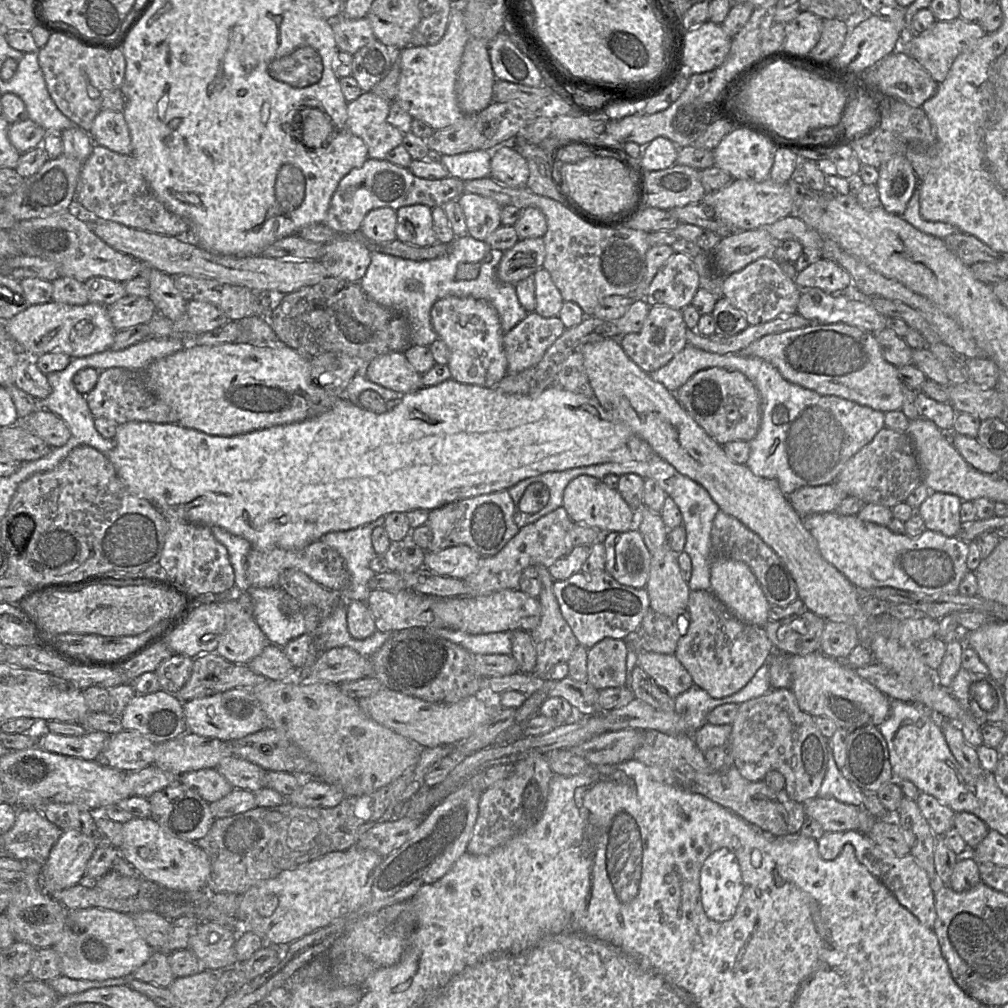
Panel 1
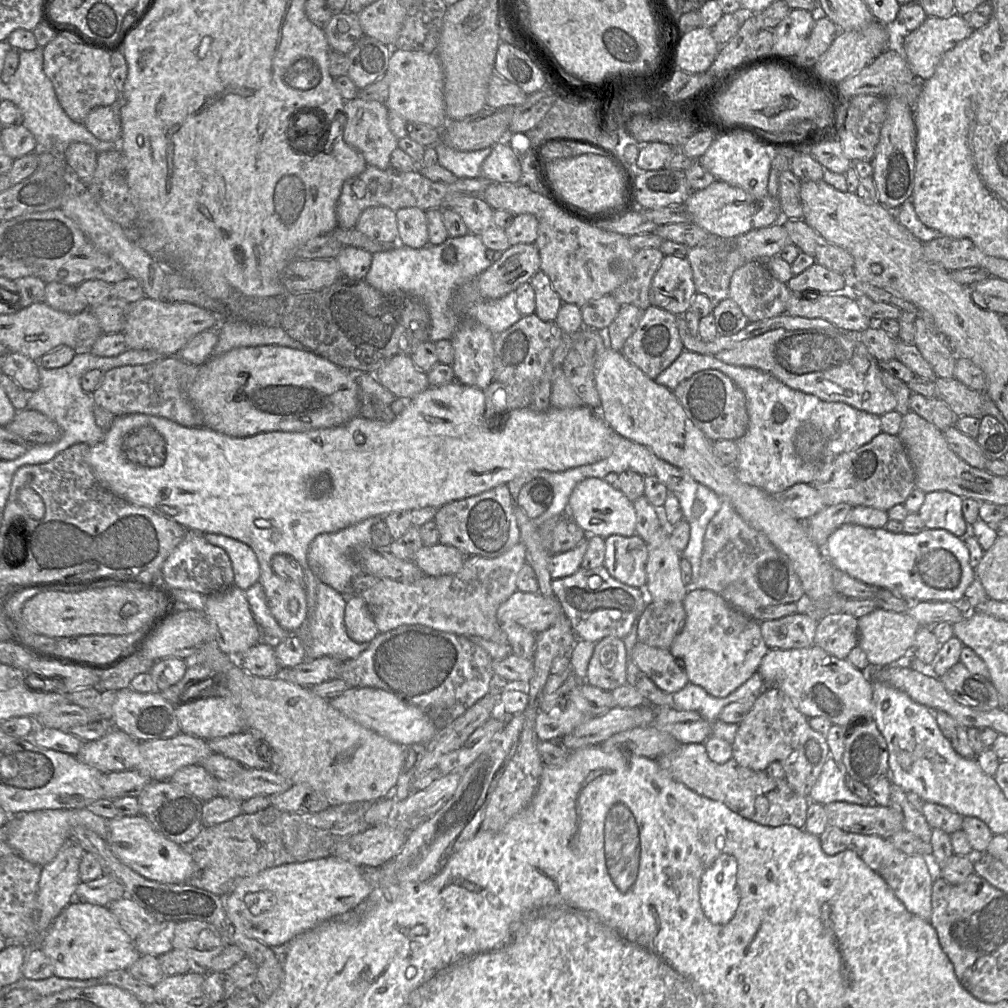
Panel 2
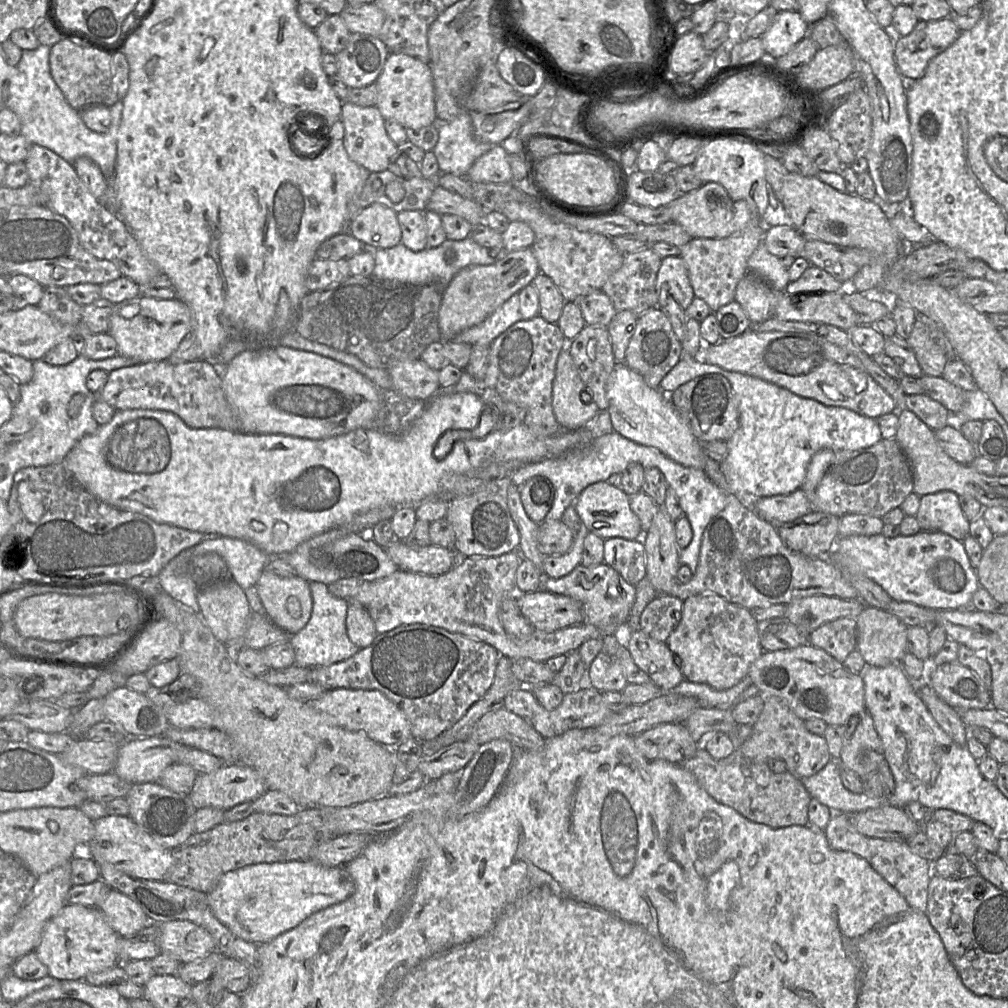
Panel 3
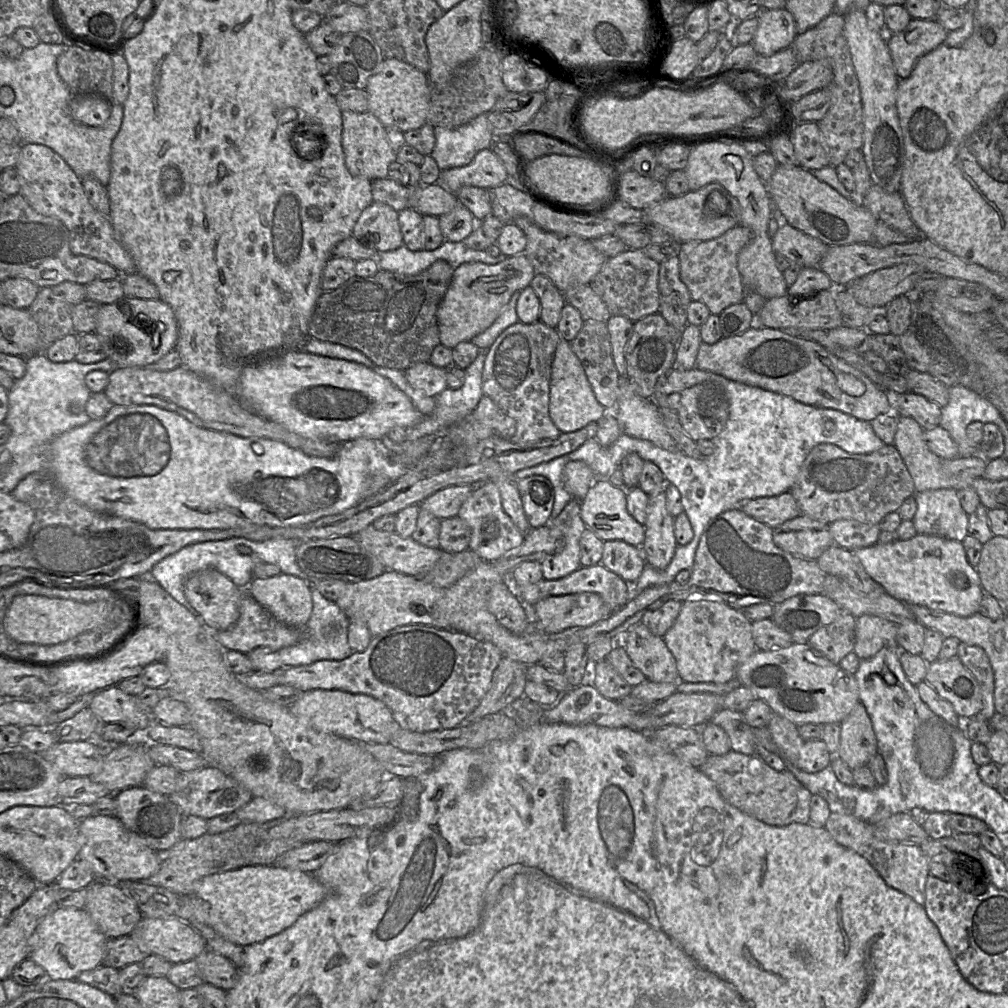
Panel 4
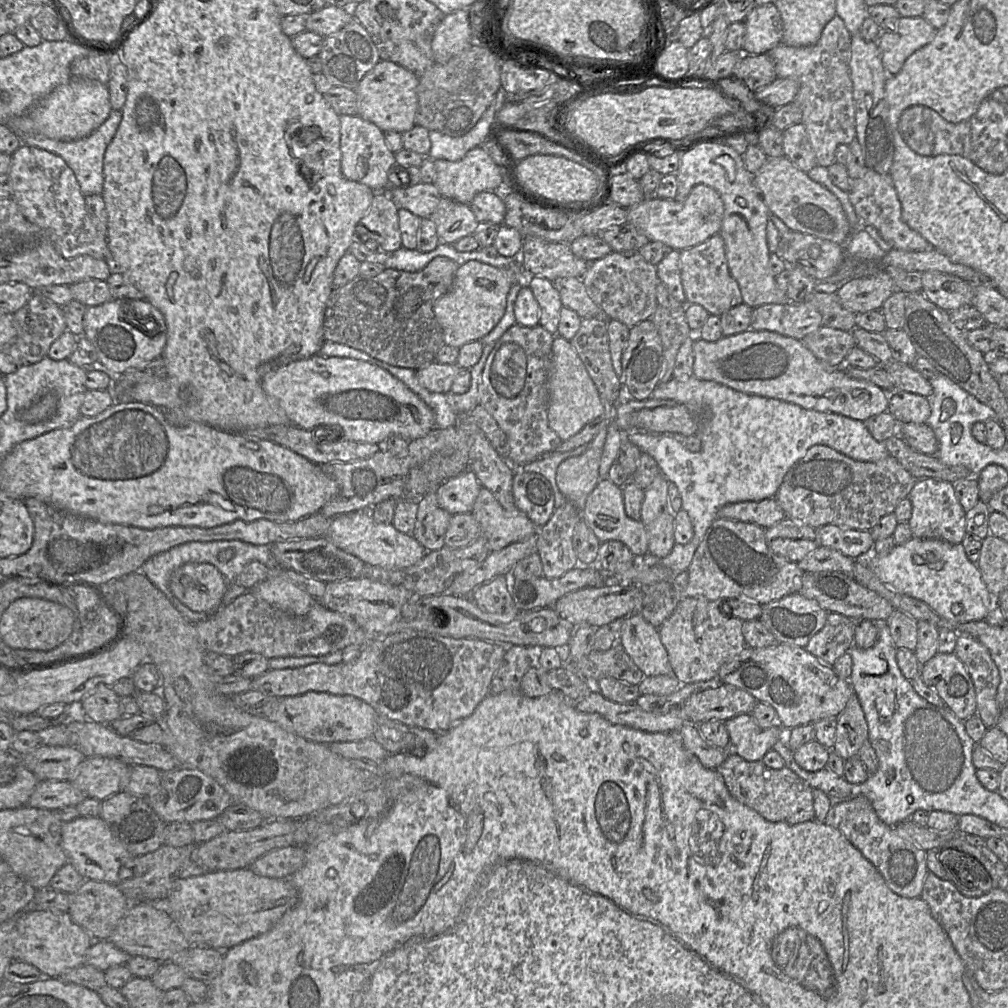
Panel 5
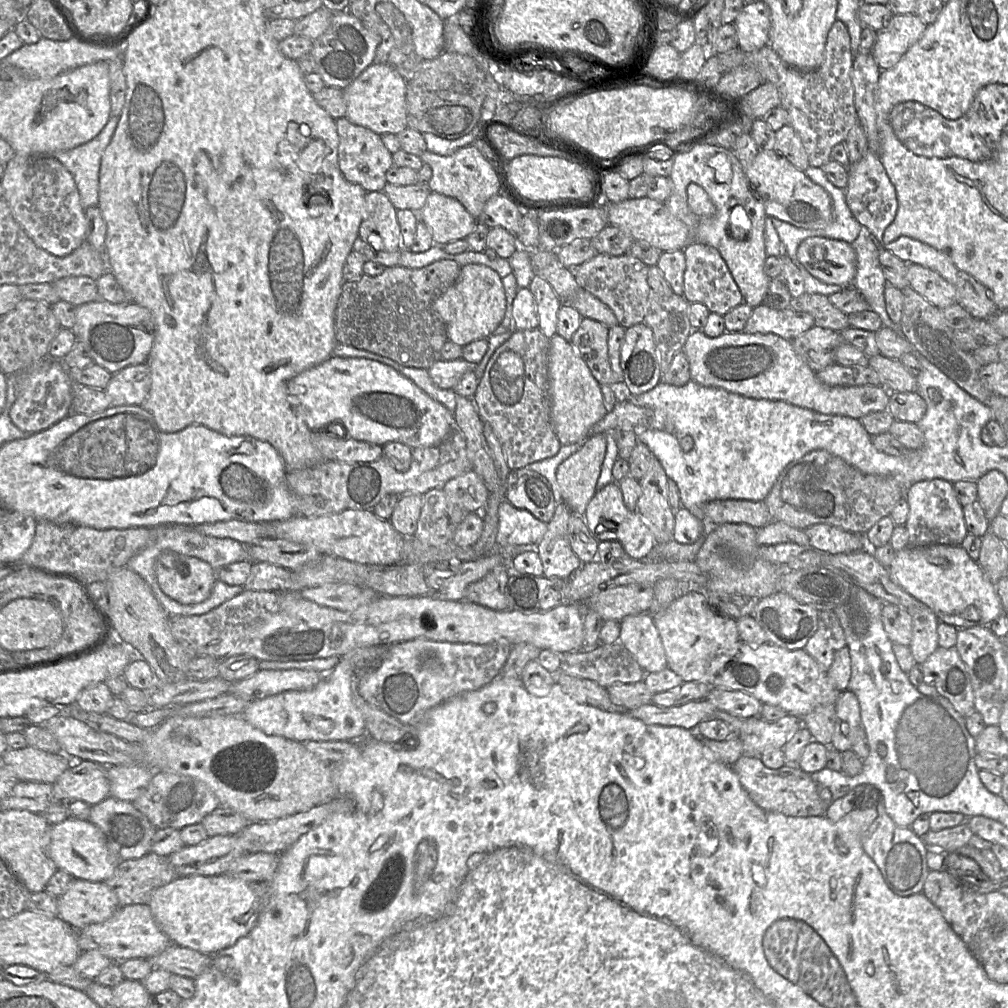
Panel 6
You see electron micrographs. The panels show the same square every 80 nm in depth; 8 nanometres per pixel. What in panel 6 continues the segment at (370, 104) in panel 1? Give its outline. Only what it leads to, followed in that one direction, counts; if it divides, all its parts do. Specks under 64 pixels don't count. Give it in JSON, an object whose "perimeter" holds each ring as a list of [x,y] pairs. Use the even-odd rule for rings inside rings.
{"perimeter":[[[346,117],[335,120],[339,136],[338,163],[344,178],[359,184],[366,192],[383,191],[387,184],[386,172],[393,166],[393,159],[381,136],[366,127],[352,123]]]}

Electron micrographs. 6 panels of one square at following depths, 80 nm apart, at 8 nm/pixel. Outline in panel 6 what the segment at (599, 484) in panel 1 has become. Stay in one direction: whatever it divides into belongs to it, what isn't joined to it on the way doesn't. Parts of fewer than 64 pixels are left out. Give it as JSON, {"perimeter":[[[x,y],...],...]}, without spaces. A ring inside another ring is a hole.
{"perimeter":[[[611,482],[600,490],[597,490],[590,502],[587,505],[583,515],[588,529],[598,541],[617,541],[625,551],[625,554],[633,559],[645,559],[651,553],[652,549],[656,546],[654,536],[641,518],[637,511],[629,510],[623,501],[623,495],[617,482]]]}

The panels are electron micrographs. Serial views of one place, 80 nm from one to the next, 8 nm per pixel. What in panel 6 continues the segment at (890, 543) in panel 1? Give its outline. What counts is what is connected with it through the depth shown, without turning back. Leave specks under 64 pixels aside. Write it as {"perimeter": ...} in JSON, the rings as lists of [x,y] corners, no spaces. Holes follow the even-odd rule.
{"perimeter":[[[961,545],[908,546],[896,552],[888,571],[893,582],[928,606],[940,622],[957,629],[988,626],[1004,614],[996,585]]]}

